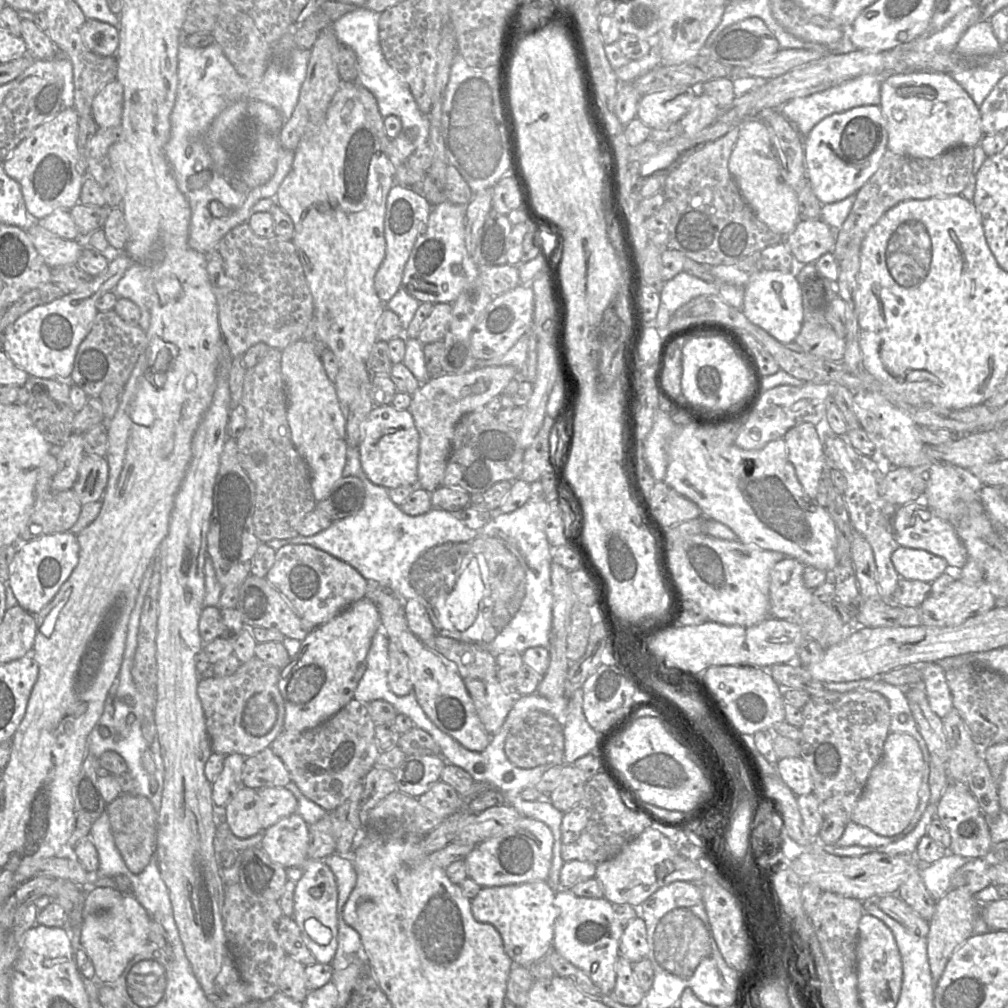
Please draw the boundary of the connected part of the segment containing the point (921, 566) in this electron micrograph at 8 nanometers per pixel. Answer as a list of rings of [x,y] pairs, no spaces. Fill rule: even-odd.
[[[898,546],[891,556],[893,566],[900,578],[931,583],[942,575],[946,561],[930,552]]]

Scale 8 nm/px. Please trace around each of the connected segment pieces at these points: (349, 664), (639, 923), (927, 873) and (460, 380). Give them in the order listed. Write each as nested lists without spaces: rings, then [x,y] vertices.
[[[368,597],[354,602],[328,622],[315,627],[301,641],[300,649],[289,663],[279,668],[278,688],[285,704],[283,729],[301,732],[312,729],[335,715],[354,696],[355,689],[366,670],[366,660],[375,633],[381,629],[376,604]]]
[[[636,918],[624,928],[619,942],[619,956],[637,963],[648,955],[647,929],[642,918]]]
[[[950,852],[931,864],[920,863],[920,876],[926,889],[935,901],[938,901],[951,889],[951,878],[953,874],[969,860],[976,858],[966,858]]]
[[[510,365],[475,368],[463,374],[442,373],[431,377],[411,395],[409,411],[419,433],[418,485],[432,493],[442,485],[448,457],[452,449],[454,428],[465,414],[485,405],[517,377],[517,370]]]

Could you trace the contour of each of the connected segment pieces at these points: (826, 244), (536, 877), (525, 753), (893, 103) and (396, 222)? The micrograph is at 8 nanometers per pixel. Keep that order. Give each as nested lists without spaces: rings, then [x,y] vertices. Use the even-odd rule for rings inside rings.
[[[822,219],[799,220],[783,240],[796,266],[815,263],[823,254],[832,252],[835,231]]]
[[[521,816],[502,834],[477,846],[465,858],[468,878],[481,887],[499,887],[547,880],[552,863],[554,838],[541,821]]]
[[[530,712],[511,727],[504,751],[508,760],[521,769],[533,769],[541,765],[564,765],[563,727],[546,713]]]
[[[917,71],[888,77],[880,89],[887,150],[915,158],[935,158],[957,146],[975,147],[983,132],[979,107],[950,74]]]
[[[395,183],[390,189],[384,218],[386,253],[374,277],[374,288],[383,303],[387,303],[402,287],[405,265],[417,238],[427,224],[432,208],[433,206],[423,195],[412,191],[410,188]]]

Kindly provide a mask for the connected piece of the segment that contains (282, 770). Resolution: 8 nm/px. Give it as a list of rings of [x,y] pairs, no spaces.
[[[270,747],[245,758],[242,786],[259,790],[268,787],[286,787],[291,777],[283,761]]]

